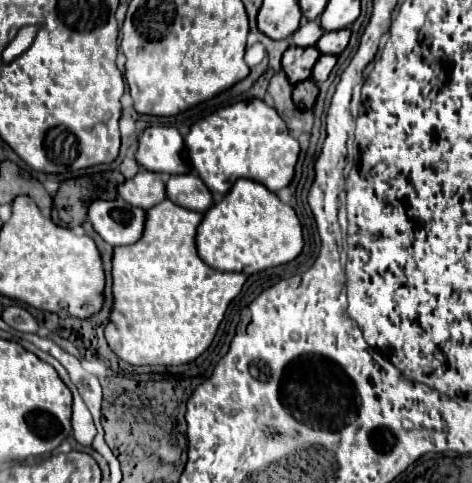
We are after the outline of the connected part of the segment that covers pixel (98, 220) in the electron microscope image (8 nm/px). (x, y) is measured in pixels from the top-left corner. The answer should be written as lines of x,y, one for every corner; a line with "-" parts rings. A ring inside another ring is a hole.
122,198
96,200
88,208
88,218
110,246
128,246
142,238
146,210
126,204

